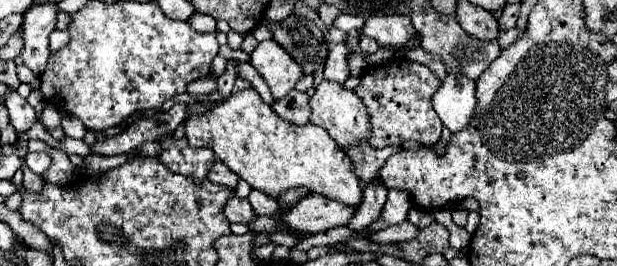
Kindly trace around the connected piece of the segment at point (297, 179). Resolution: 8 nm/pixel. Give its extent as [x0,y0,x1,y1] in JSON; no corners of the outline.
[185,89,363,207]

